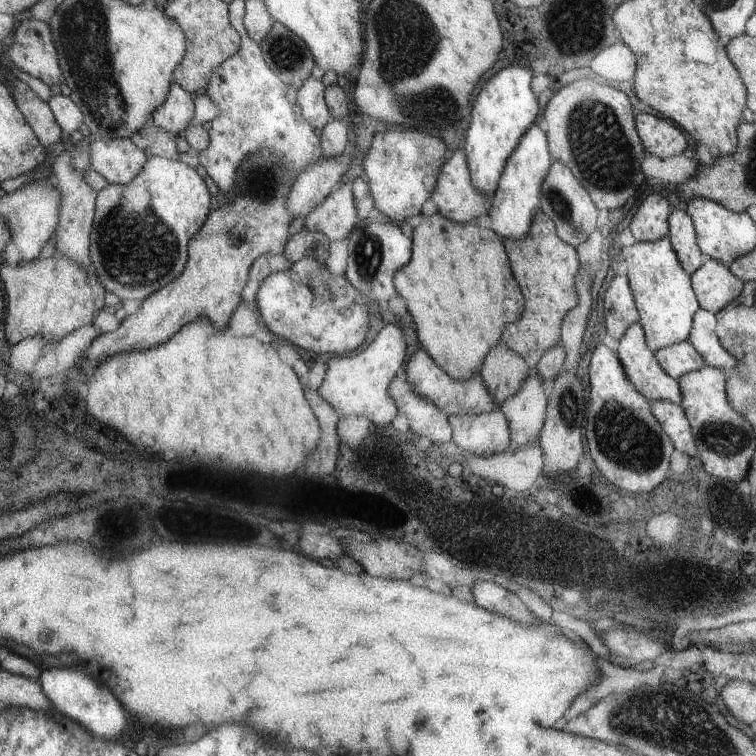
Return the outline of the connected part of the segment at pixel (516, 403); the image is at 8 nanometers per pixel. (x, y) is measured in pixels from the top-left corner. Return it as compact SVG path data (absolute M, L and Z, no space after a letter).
M534 372L524 381L518 392L504 401L501 412L508 422L509 448L523 447L540 436L547 412L547 398L543 393L543 382Z

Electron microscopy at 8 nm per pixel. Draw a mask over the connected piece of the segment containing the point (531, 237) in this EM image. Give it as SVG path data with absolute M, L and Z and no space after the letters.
M537 212L528 234L519 241L504 239L509 266L524 295L525 310L519 321L502 329L502 342L512 351L525 356L531 350L552 349L560 340L560 326L569 311L578 304L575 292L577 255L569 243L556 233L555 223L546 214Z

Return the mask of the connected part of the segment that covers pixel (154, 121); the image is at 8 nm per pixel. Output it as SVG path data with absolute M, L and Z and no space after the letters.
M174 83L169 98L156 110L149 124L176 137L183 128L187 128L187 122L193 116L193 100L189 98L189 92Z

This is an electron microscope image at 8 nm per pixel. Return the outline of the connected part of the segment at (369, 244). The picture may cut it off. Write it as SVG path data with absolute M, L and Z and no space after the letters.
M389 220L365 221L363 226L353 229L348 234L348 257L344 277L353 285L356 291L369 302L378 302L380 307L396 295L392 283L393 273L409 262L411 245L409 237L401 233L395 222Z

